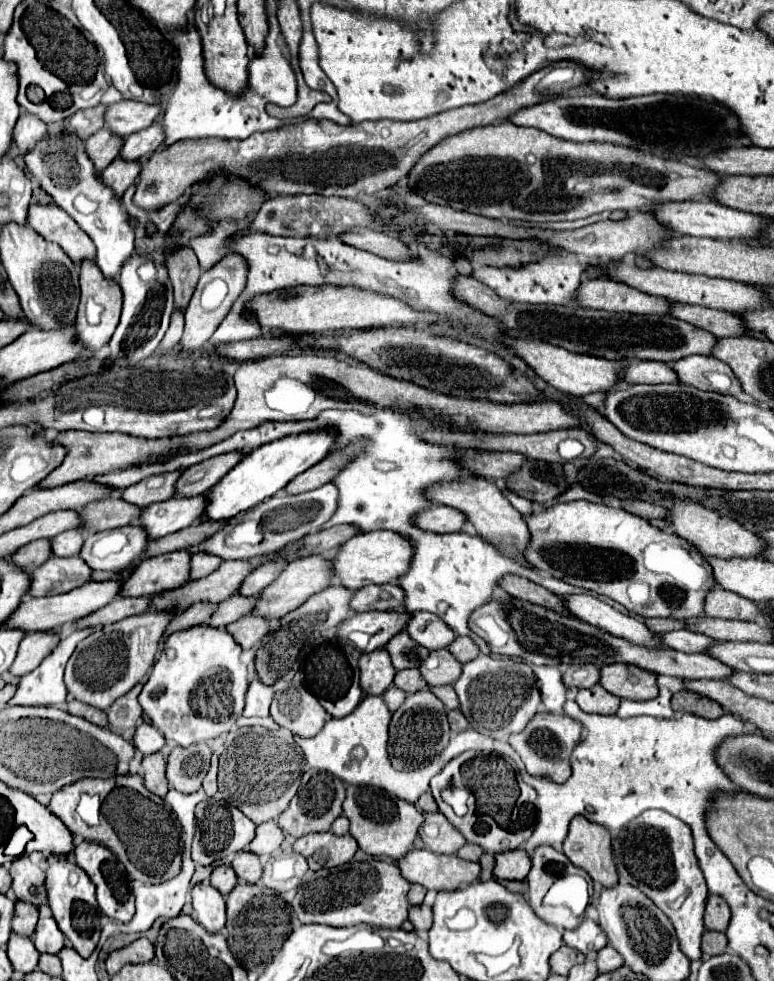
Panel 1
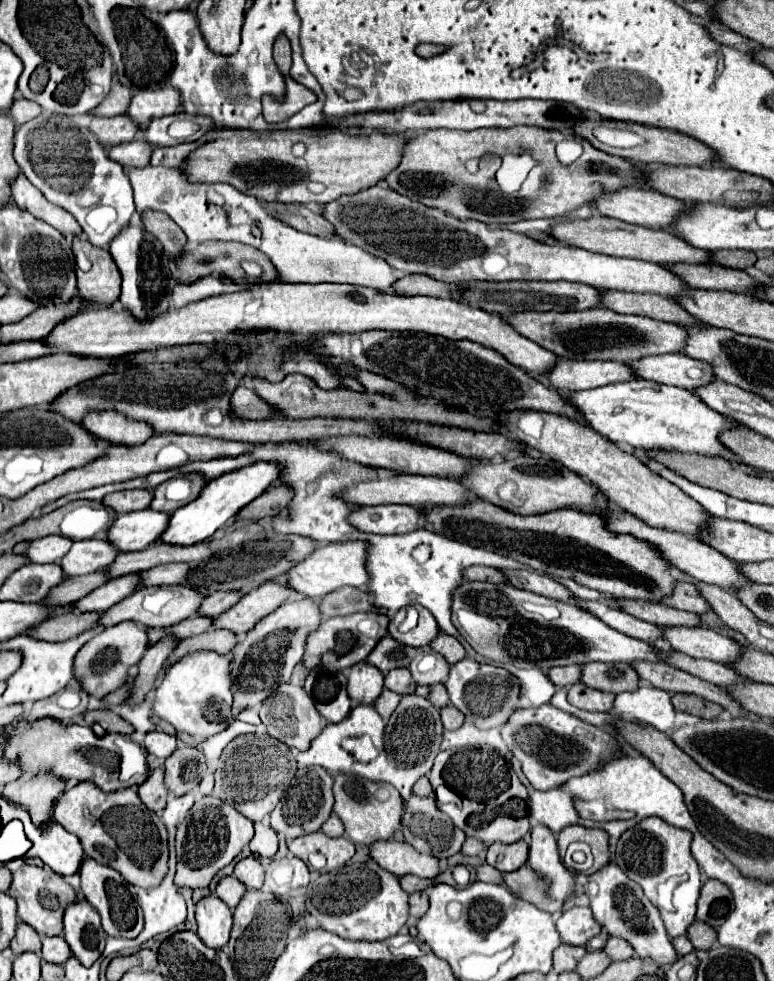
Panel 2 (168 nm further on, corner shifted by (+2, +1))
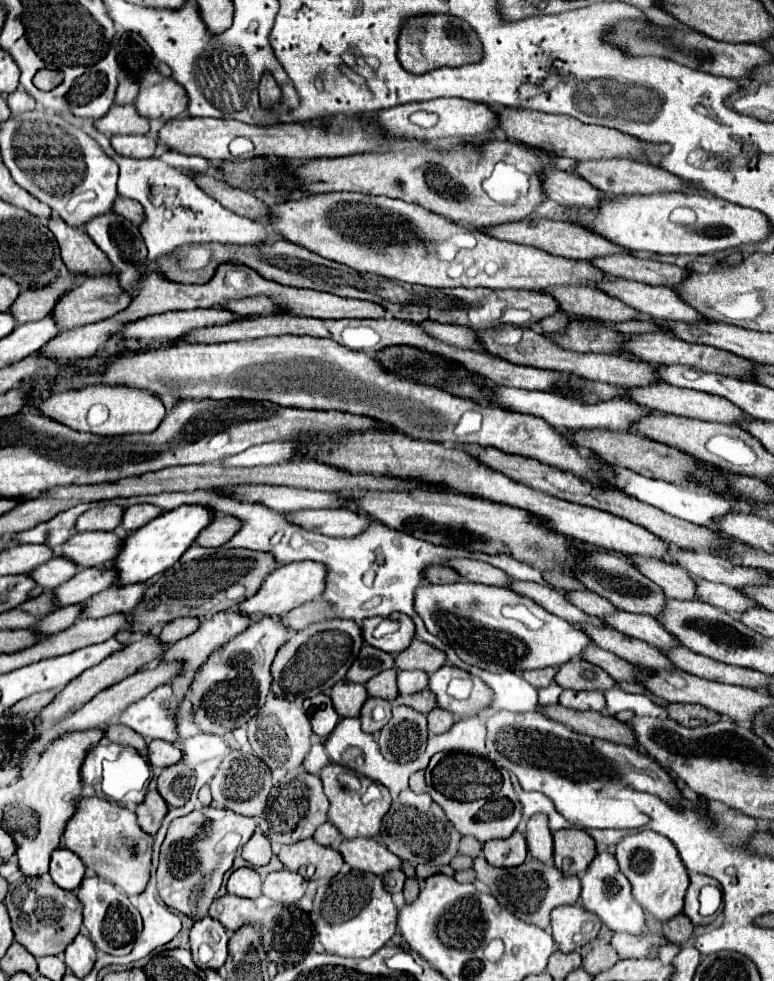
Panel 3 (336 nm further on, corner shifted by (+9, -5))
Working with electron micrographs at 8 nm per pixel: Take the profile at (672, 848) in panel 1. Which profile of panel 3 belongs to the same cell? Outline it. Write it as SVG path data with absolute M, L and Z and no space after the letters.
M651 830L629 834L617 844L615 856L621 872L633 886L633 896L659 922L665 922L665 918L673 918L673 914L679 914L683 910L683 896L689 886L689 876L677 854L677 848L669 842L669 838L661 838L661 834L655 834Z

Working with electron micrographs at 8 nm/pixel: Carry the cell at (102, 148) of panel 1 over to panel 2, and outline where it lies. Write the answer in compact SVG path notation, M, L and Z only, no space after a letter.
M126 114L112 118L94 118L90 122L90 132L100 140L102 146L112 148L132 140L138 132L138 126L126 118Z

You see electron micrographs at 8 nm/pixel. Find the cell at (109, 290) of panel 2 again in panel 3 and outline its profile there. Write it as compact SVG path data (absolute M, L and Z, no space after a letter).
M51 216L49 230L59 244L65 266L73 274L91 276L111 272L109 258L105 258L105 252L99 250L83 230L73 230L73 226L65 226L65 222L61 222L61 218L57 216Z

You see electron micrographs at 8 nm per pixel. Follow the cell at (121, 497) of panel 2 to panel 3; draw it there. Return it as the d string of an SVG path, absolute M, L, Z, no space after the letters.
M105 506L105 508L91 508L85 514L81 514L75 522L77 532L87 532L87 530L115 530L121 524L121 514L123 508L119 506Z

